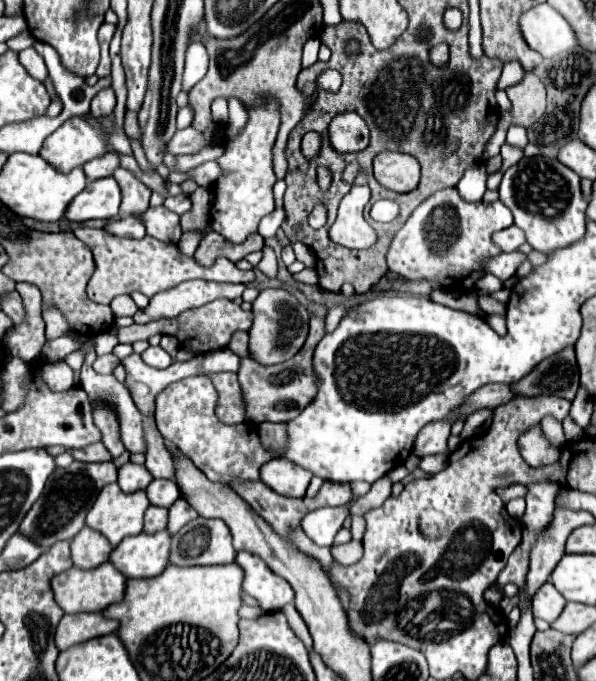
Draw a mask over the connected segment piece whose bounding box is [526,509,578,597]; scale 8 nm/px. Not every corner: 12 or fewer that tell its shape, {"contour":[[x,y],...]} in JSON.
{"contour":[[556,509],[530,553],[526,591],[548,581],[578,513]]}

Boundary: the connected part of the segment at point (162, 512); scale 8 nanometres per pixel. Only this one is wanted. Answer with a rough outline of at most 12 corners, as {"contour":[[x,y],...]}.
{"contour":[[148,507],[144,531],[158,533],[166,529],[168,509]]}

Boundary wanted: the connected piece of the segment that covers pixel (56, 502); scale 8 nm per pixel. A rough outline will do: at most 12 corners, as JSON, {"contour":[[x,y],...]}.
{"contour":[[114,463],[56,469],[20,533],[44,551],[72,539]]}

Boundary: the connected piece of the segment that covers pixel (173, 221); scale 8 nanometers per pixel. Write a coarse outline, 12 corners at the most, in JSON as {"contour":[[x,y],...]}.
{"contour":[[164,205],[148,207],[136,219],[164,243],[182,237],[180,217]]}

